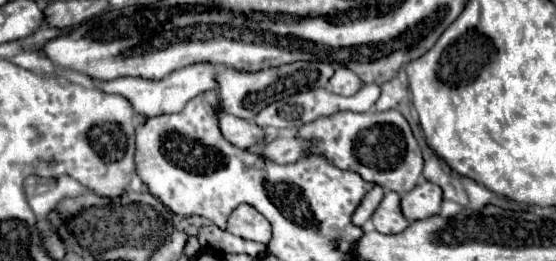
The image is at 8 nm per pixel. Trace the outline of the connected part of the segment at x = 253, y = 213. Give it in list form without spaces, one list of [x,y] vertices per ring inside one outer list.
[[[238,205],[232,215],[228,217],[228,231],[248,239],[248,241],[258,241],[268,245],[270,237],[272,237],[272,229],[268,219],[258,213],[252,205]]]

